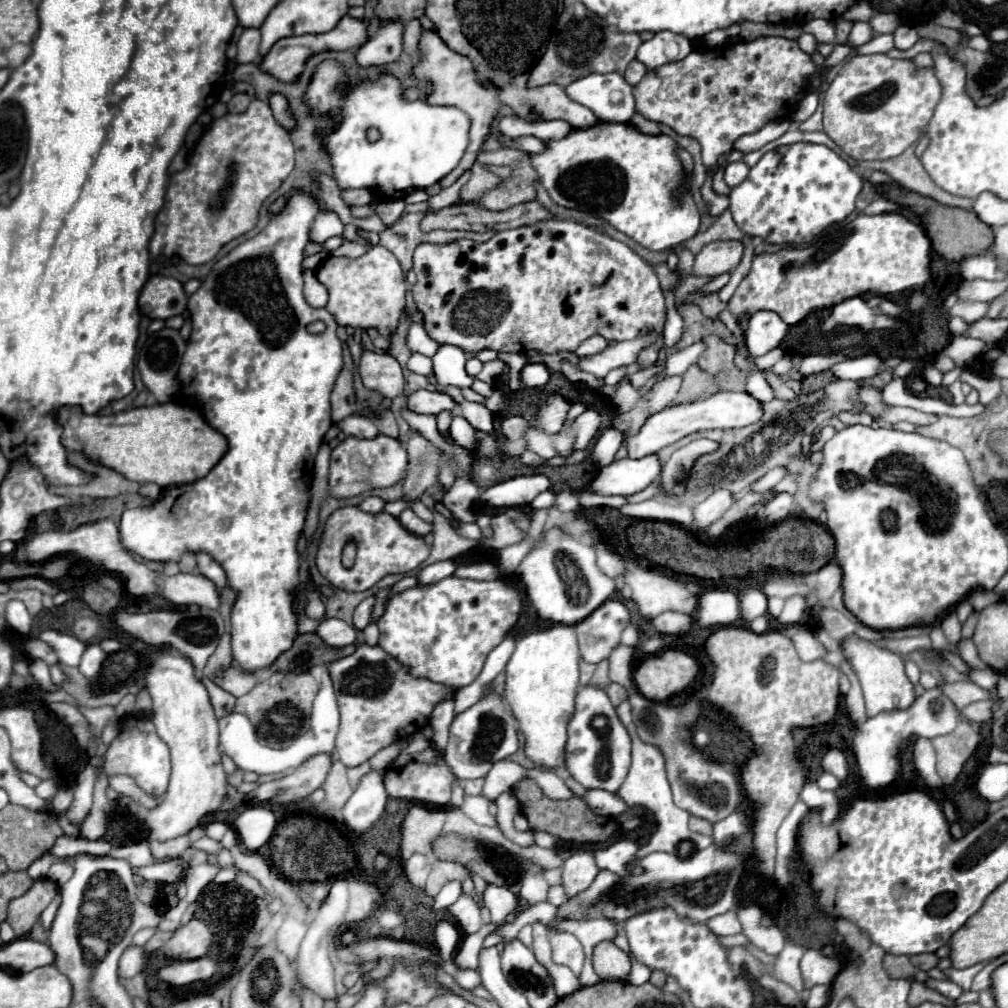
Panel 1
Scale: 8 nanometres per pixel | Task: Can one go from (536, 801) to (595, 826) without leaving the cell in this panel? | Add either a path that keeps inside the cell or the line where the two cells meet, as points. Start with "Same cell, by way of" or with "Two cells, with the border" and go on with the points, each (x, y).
Same cell, by way of (567, 812)

